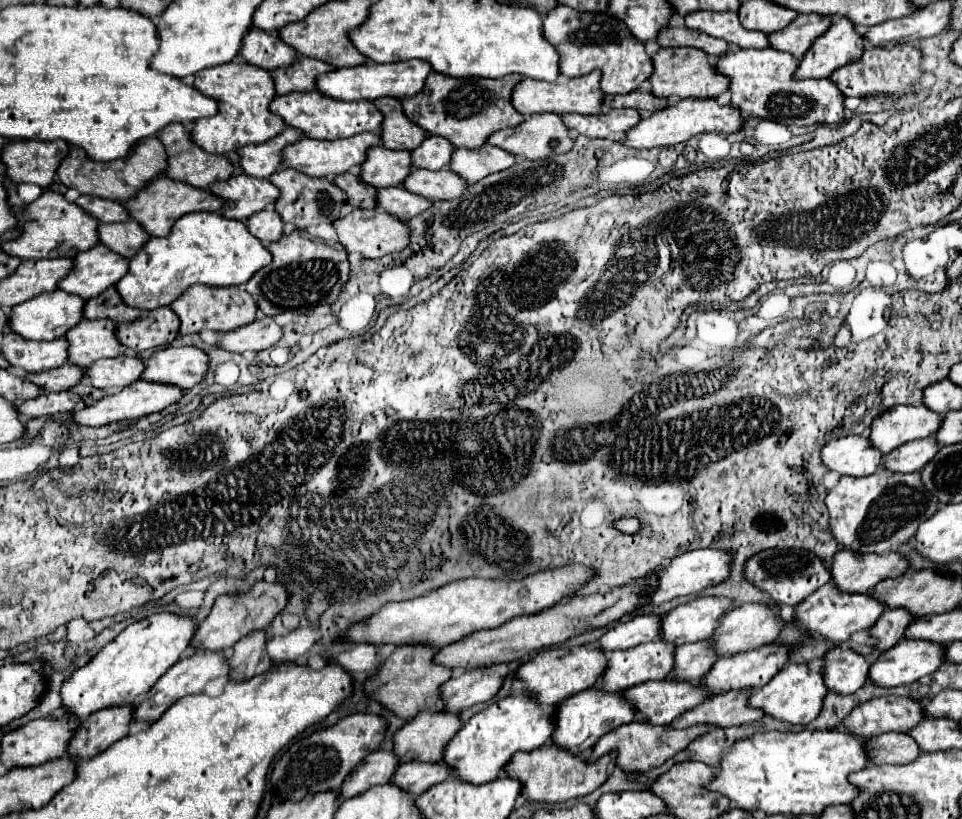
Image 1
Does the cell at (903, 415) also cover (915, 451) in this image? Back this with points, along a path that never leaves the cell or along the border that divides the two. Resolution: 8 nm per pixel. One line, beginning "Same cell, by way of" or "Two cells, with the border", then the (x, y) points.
Two cells, with the border (883, 455), (899, 448), (902, 444), (933, 436)

